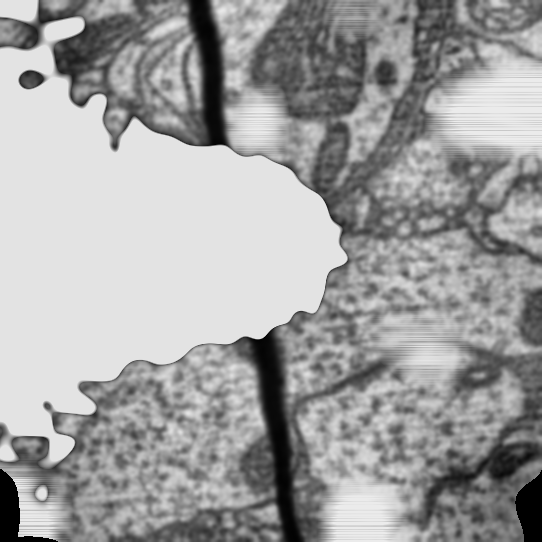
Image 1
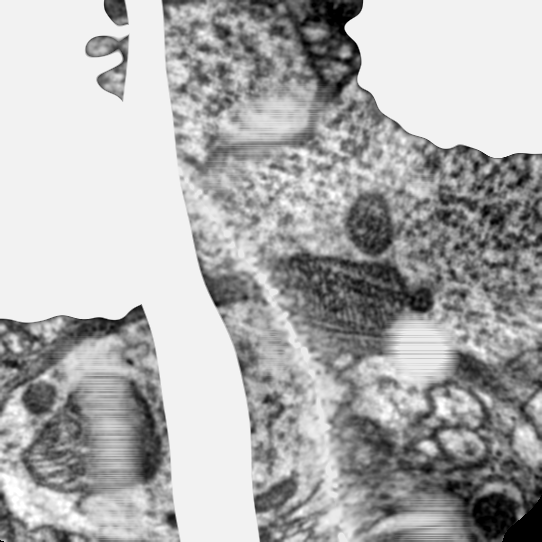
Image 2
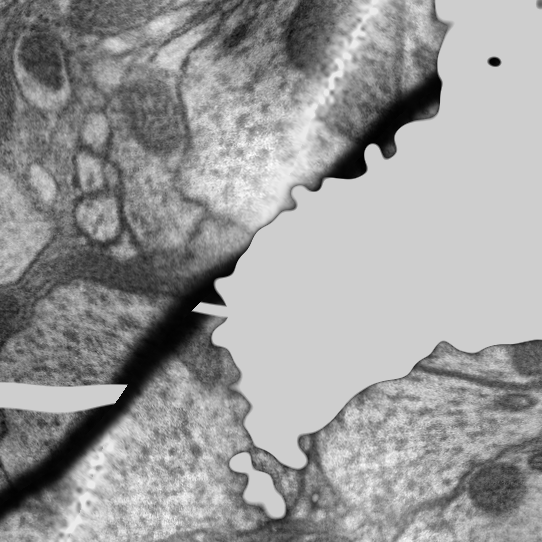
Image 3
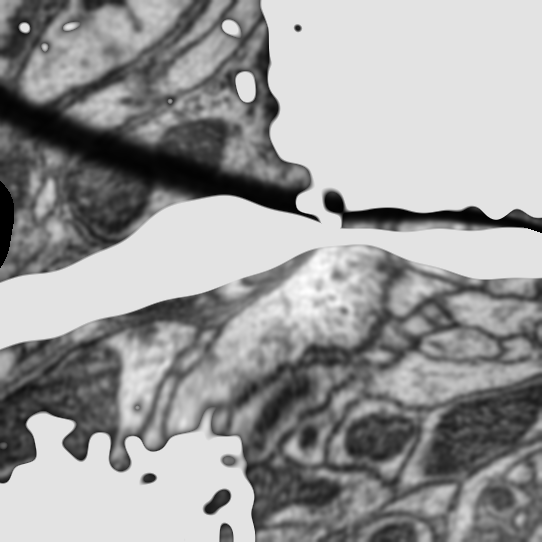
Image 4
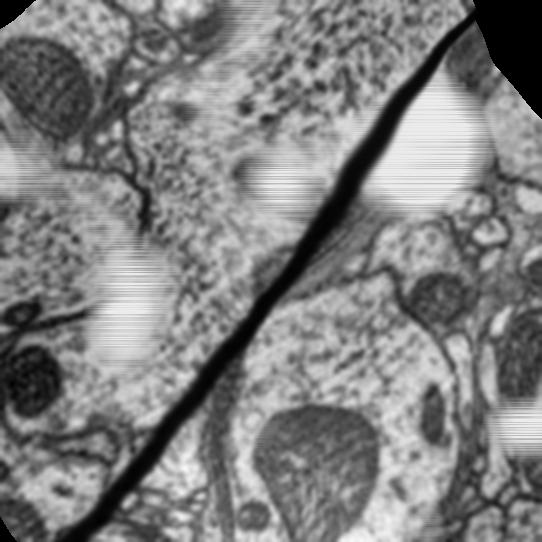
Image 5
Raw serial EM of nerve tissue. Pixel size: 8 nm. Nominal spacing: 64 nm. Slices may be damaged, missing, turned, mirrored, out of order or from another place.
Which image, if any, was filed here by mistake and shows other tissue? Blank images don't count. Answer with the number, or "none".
4

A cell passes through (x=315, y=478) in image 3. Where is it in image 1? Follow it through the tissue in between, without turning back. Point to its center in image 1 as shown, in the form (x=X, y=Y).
(x=300, y=482)

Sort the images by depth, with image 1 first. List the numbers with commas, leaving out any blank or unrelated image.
1, 2, 5, 3

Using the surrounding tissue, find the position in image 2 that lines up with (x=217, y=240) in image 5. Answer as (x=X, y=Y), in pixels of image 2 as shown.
(x=298, y=222)

